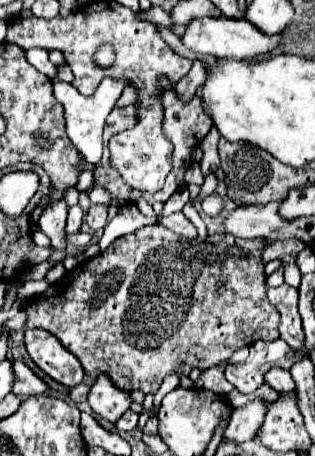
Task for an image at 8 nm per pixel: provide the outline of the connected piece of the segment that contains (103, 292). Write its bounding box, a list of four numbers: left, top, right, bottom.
[25,225,280,403]

